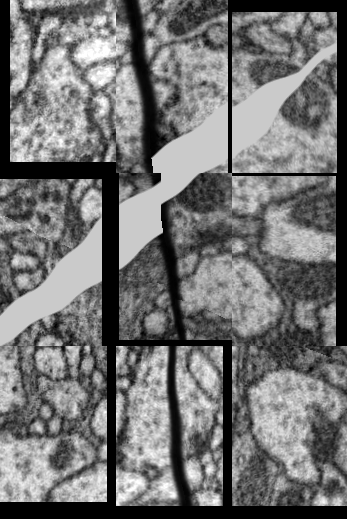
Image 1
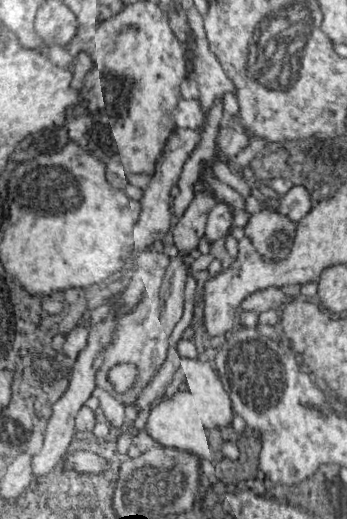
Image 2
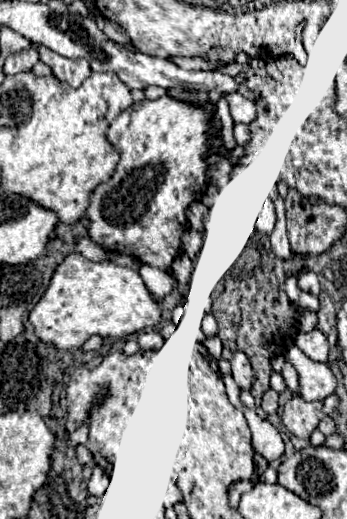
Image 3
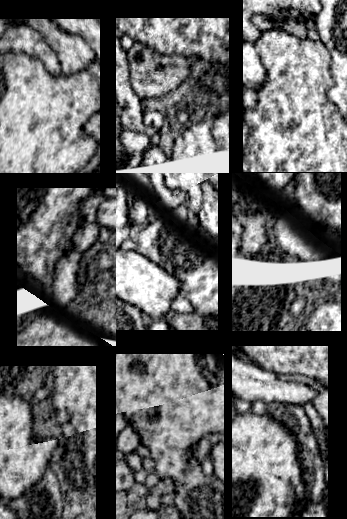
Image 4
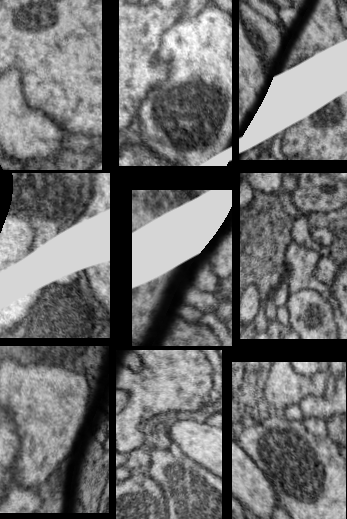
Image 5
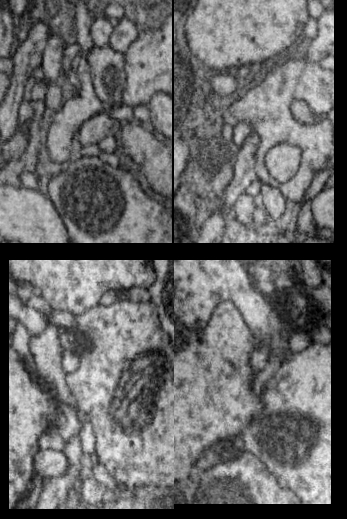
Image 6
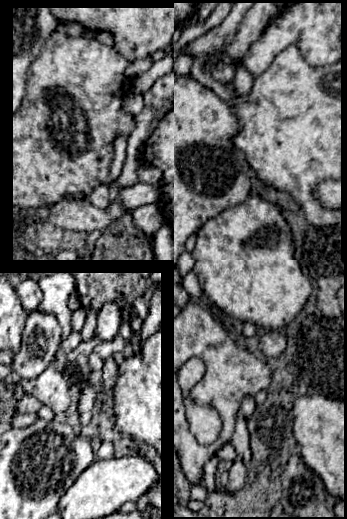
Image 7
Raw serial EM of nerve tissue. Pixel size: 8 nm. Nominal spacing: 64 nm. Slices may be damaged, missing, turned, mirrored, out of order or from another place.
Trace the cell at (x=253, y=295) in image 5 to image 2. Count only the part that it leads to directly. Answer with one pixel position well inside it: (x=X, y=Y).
(x=220, y=220)

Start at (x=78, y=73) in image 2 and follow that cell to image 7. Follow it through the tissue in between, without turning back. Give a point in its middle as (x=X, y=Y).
(x=241, y=84)

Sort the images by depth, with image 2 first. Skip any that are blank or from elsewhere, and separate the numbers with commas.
2, 6, 7, 5, 4, 3, 1

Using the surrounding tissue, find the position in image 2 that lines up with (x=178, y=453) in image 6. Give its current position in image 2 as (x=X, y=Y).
(x=0, y=146)

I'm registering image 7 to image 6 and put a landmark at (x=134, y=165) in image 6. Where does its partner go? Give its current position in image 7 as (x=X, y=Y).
(x=5, y=424)

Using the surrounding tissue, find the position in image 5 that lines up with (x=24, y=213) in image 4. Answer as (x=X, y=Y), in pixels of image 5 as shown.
(x=208, y=126)

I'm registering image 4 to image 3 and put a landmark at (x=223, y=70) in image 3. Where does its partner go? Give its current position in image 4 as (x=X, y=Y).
(x=314, y=379)

